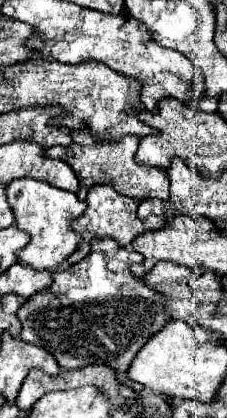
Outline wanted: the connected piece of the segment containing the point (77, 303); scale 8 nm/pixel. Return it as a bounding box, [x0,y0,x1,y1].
[18,238,172,388]

